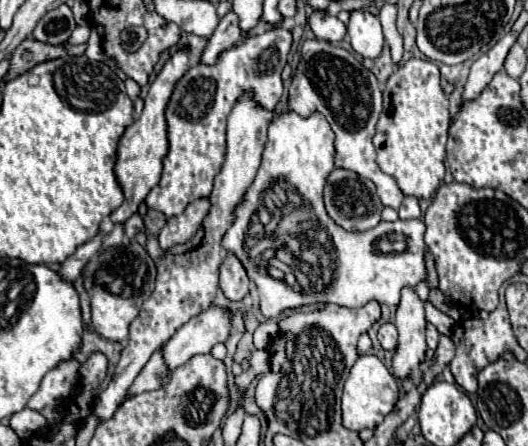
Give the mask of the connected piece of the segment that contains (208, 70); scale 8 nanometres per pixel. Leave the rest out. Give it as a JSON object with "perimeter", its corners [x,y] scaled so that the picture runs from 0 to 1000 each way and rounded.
{"perimeter":[[[513,65],[487,83],[456,87],[449,101],[415,119],[407,146],[366,146],[331,191],[331,204],[313,244],[320,343],[309,357],[309,388],[297,419],[275,446],[278,469],[305,473],[313,487],[331,487],[350,473],[369,446],[400,437],[403,397],[415,388],[426,352],[426,280],[449,222],[479,209],[479,226],[517,249],[536,213],[532,159],[551,110],[551,74]]]}

